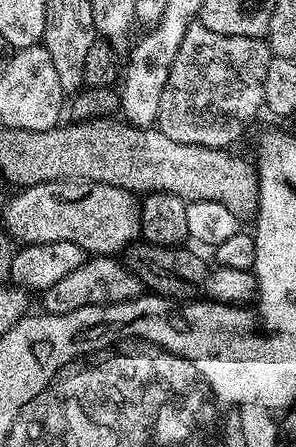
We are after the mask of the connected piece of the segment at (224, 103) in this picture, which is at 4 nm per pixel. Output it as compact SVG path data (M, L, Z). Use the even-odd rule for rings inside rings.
M198 21L191 23L182 37L182 45L178 45L178 57L174 57L174 65L170 65L155 126L162 133L166 133L170 141L178 141L182 145L231 148L231 143L239 141L248 121L264 107L266 69L270 69L272 58L272 51L264 39L230 37L206 29L206 25Z

